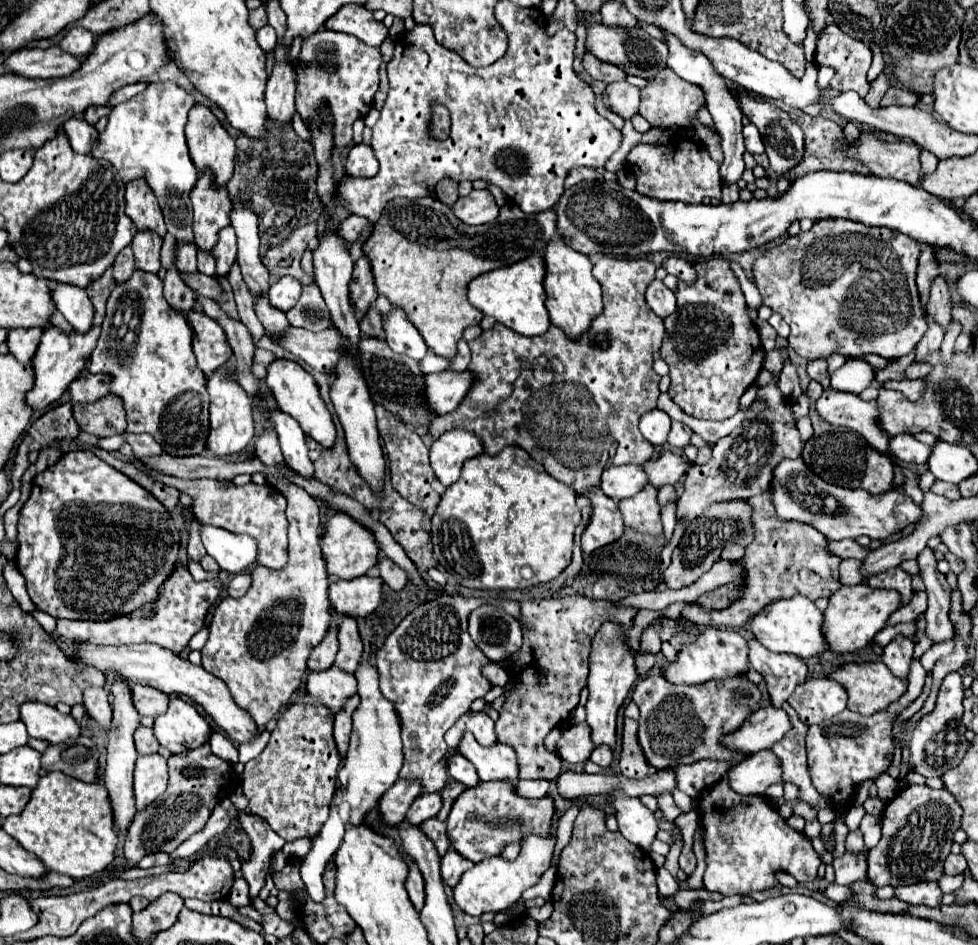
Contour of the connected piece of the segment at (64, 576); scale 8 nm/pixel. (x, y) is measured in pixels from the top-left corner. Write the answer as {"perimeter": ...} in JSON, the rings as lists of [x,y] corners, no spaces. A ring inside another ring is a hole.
{"perimeter":[[[76,450],[76,452],[62,454],[62,458],[54,466],[48,466],[44,472],[34,476],[32,494],[20,510],[16,566],[18,566],[20,574],[26,578],[28,594],[30,594],[30,598],[36,604],[38,610],[48,612],[54,618],[112,620],[112,618],[118,618],[118,616],[128,616],[134,610],[142,608],[144,604],[150,604],[150,602],[158,600],[158,594],[160,594],[160,588],[162,588],[164,580],[174,570],[174,564],[176,564],[176,558],[178,558],[178,548],[180,548],[180,532],[176,530],[176,526],[174,526],[170,514],[166,512],[166,508],[162,508],[162,504],[158,504],[158,500],[154,500],[154,496],[150,496],[150,492],[146,492],[134,480],[130,480],[128,476],[124,476],[122,472],[118,472],[116,468],[112,468],[110,464],[100,460],[92,450]]]}

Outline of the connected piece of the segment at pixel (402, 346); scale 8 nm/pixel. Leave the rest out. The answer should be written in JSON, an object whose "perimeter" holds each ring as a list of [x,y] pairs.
{"perimeter":[[[392,306],[392,310],[384,316],[382,326],[386,332],[386,344],[394,352],[402,352],[414,360],[422,360],[426,356],[428,346],[418,328],[408,320],[404,308]]]}

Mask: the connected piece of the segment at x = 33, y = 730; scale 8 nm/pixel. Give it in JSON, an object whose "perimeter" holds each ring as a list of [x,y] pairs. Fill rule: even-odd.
{"perimeter":[[[42,702],[22,704],[20,720],[26,724],[32,738],[46,740],[48,744],[60,744],[80,736],[80,724],[72,718],[72,714],[60,714],[56,708]]]}

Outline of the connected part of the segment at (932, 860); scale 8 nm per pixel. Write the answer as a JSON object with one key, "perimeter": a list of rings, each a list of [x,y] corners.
{"perimeter":[[[906,786],[882,812],[882,838],[878,846],[868,852],[868,878],[878,886],[906,886],[922,880],[940,880],[960,820],[962,808],[950,792],[932,790],[928,786]]]}

